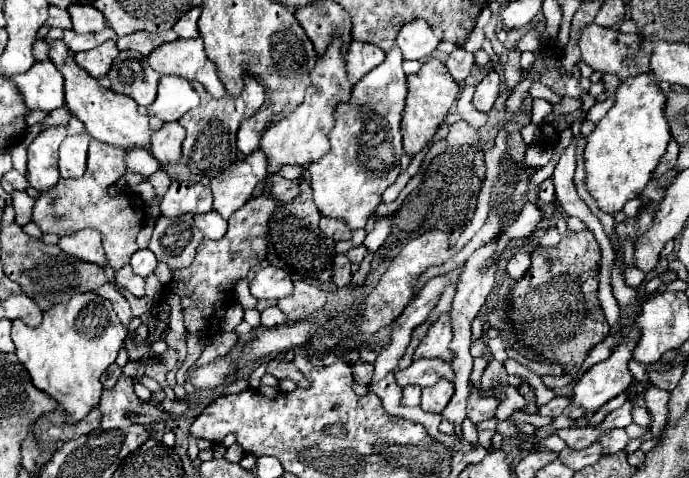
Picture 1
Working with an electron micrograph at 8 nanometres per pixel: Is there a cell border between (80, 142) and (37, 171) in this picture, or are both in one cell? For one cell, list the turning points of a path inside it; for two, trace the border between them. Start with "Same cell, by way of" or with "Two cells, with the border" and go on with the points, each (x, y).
Two cells, with the border (61, 179), (58, 167), (59, 149), (60, 146), (63, 144), (63, 141), (66, 140), (66, 138), (69, 136)

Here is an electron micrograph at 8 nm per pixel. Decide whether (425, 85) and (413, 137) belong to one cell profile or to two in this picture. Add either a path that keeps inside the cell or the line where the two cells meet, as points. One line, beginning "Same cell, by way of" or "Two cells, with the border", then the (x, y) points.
Same cell, by way of (427, 114)

